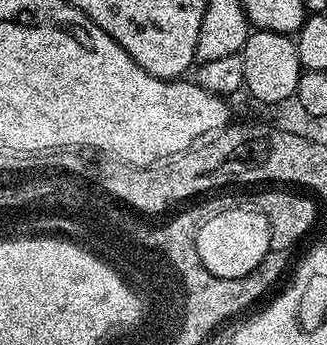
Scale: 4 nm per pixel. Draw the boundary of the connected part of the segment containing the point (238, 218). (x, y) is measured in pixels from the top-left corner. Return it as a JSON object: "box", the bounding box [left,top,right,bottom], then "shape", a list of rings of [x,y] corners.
{"box":[197,207,273,279],"shape":[[[249,207],[249,209],[224,209],[221,213],[214,214],[213,217],[205,216],[203,220],[202,227],[197,231],[197,257],[201,261],[202,267],[210,275],[220,276],[222,279],[236,279],[239,276],[248,275],[273,250],[270,243],[270,223],[266,219],[266,215],[255,207]]]}

